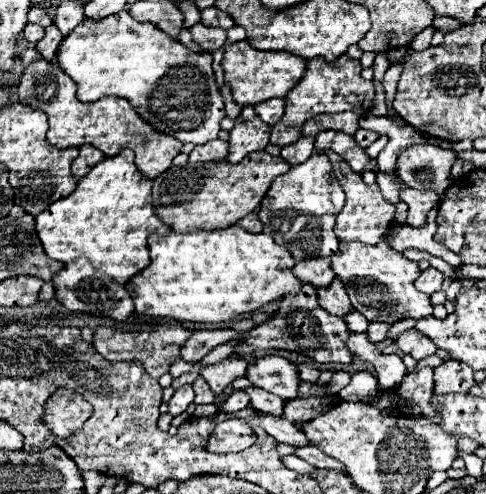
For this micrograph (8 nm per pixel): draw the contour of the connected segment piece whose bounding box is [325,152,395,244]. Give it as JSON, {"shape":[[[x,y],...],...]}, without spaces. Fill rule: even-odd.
{"shape":[[[325,152],[333,164],[333,172],[335,172],[335,178],[337,182],[341,184],[341,188],[345,190],[345,206],[343,210],[337,214],[337,224],[335,224],[335,232],[337,232],[337,238],[341,242],[363,242],[363,244],[377,244],[385,234],[387,234],[387,228],[393,224],[395,220],[395,206],[391,202],[387,202],[381,192],[379,192],[379,186],[377,184],[371,184],[367,186],[363,180],[361,180],[361,174],[353,172],[349,168],[349,164],[345,160],[341,160],[341,156],[337,156],[335,152]]]}

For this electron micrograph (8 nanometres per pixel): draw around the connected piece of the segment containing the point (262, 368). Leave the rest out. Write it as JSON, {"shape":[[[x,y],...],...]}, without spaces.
{"shape":[[[281,356],[259,358],[257,364],[253,364],[247,370],[247,378],[255,386],[259,386],[271,394],[277,394],[283,400],[297,398],[297,390],[301,384],[297,366]]]}

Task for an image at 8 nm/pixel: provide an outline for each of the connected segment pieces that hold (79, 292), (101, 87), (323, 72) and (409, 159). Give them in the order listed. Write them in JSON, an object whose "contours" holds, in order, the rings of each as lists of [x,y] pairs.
{"contours":[[[[125,148],[121,154],[117,154],[117,156],[113,156],[113,158],[105,158],[105,160],[99,162],[87,176],[83,176],[83,178],[77,182],[77,188],[75,188],[75,192],[73,192],[71,196],[57,200],[53,206],[49,206],[45,212],[41,212],[41,214],[35,218],[35,220],[37,220],[37,234],[39,234],[39,240],[41,240],[41,244],[43,244],[45,254],[47,254],[49,258],[53,258],[53,260],[61,260],[61,262],[63,262],[63,270],[61,270],[51,282],[53,282],[53,286],[55,286],[55,298],[57,298],[67,310],[71,310],[71,312],[87,312],[87,314],[93,314],[93,316],[107,316],[107,318],[113,318],[113,320],[117,320],[117,322],[127,322],[127,318],[133,314],[135,308],[133,308],[131,296],[129,296],[127,290],[125,290],[125,284],[127,284],[137,272],[141,272],[143,268],[149,266],[147,236],[153,234],[153,232],[157,232],[157,234],[169,234],[169,232],[171,232],[171,228],[165,226],[165,224],[157,218],[157,214],[153,212],[153,206],[151,206],[151,200],[149,200],[149,196],[151,196],[151,184],[153,184],[153,182],[147,180],[147,178],[143,178],[143,176],[139,174],[139,170],[137,170],[133,158],[135,158],[135,156],[133,156],[133,150],[129,150],[129,148]]],[[[127,10],[105,20],[85,18],[57,48],[57,64],[77,84],[81,102],[103,96],[125,98],[157,132],[191,144],[215,140],[225,118],[211,60],[211,54],[191,52],[153,24],[135,22]]],[[[341,56],[335,62],[327,62],[327,60],[321,60],[321,58],[309,60],[303,78],[285,96],[285,114],[271,130],[271,144],[283,148],[283,146],[289,146],[289,144],[297,142],[301,138],[303,122],[317,116],[317,114],[325,114],[325,112],[333,114],[333,112],[351,110],[359,116],[365,116],[371,110],[373,96],[375,96],[373,82],[361,78],[359,60],[351,60],[347,56]]],[[[429,142],[409,146],[399,152],[395,172],[411,188],[435,190],[439,196],[451,184],[451,166],[455,162],[453,150],[441,150]]]]}

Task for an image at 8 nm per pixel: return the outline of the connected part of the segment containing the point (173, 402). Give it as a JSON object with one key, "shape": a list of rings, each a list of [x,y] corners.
{"shape":[[[183,386],[179,390],[175,390],[173,398],[169,400],[169,414],[171,416],[179,416],[187,410],[187,406],[193,402],[195,394],[193,394],[193,388],[191,386]]]}

